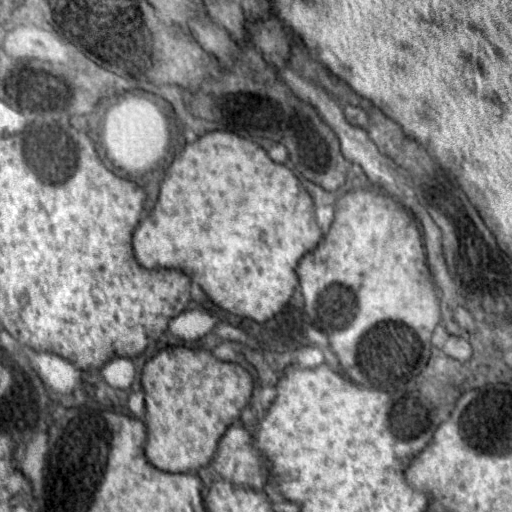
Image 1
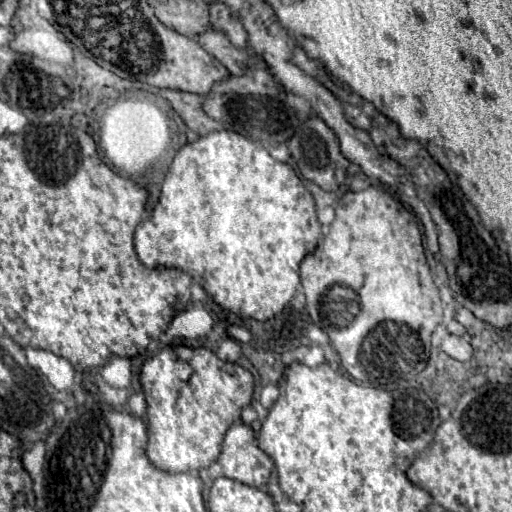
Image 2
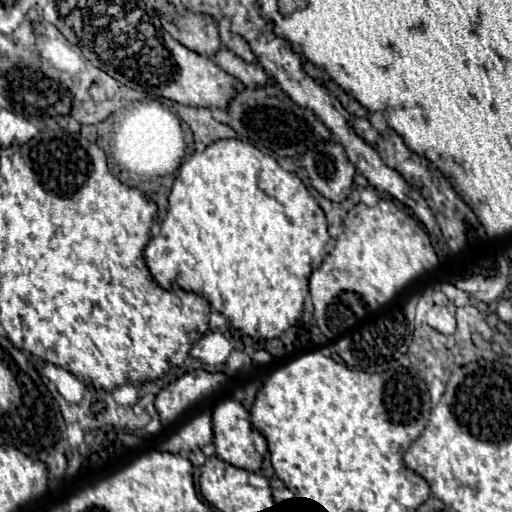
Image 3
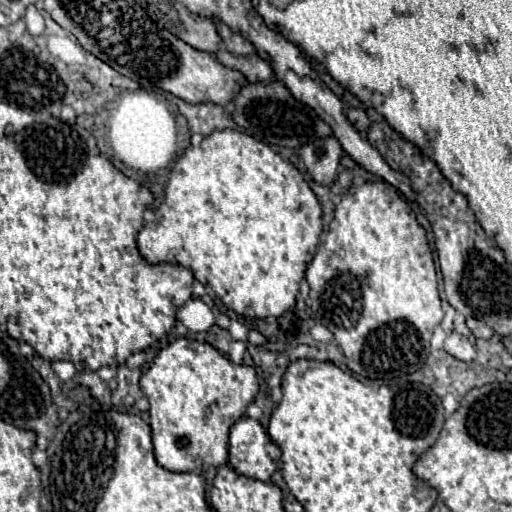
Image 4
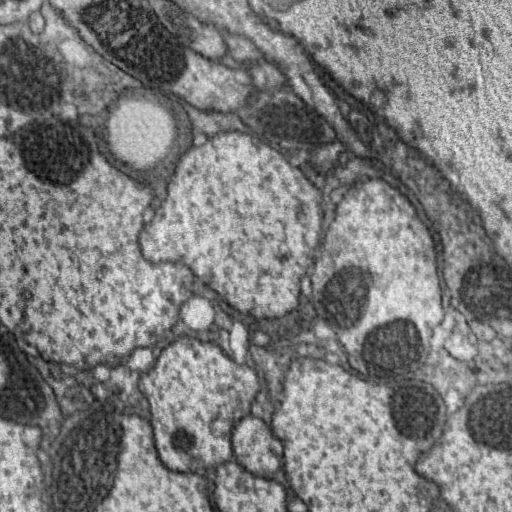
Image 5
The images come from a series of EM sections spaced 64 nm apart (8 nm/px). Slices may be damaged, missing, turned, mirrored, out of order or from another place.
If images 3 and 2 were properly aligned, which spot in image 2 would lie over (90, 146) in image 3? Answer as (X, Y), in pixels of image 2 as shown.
(83, 135)

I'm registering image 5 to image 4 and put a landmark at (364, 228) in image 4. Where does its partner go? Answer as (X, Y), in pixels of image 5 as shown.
(364, 228)

